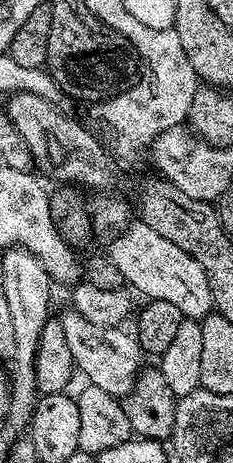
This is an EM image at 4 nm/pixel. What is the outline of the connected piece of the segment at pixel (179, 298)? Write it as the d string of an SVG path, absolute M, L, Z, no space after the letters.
M141 219L135 220L135 225L127 224L118 235L108 249L108 255L131 290L139 289L143 298L151 301L172 303L172 307L179 309L186 319L201 319L212 312L214 300L204 267L200 267L192 255L180 251L172 239L164 239L160 231L152 231L152 227L145 225Z

